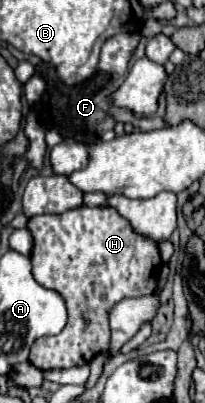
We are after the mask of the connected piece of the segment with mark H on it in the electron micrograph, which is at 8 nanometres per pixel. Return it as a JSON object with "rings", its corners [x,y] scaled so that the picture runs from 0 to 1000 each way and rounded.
{"rings":[[[371,514],[293,533],[176,533],[137,548],[166,613],[146,628],[166,692],[283,722],[332,762],[332,801],[283,831],[176,841],[146,901],[185,916],[420,906],[537,856],[527,772],[615,737],[741,732],[771,707],[771,608],[673,583],[546,514]]]}

